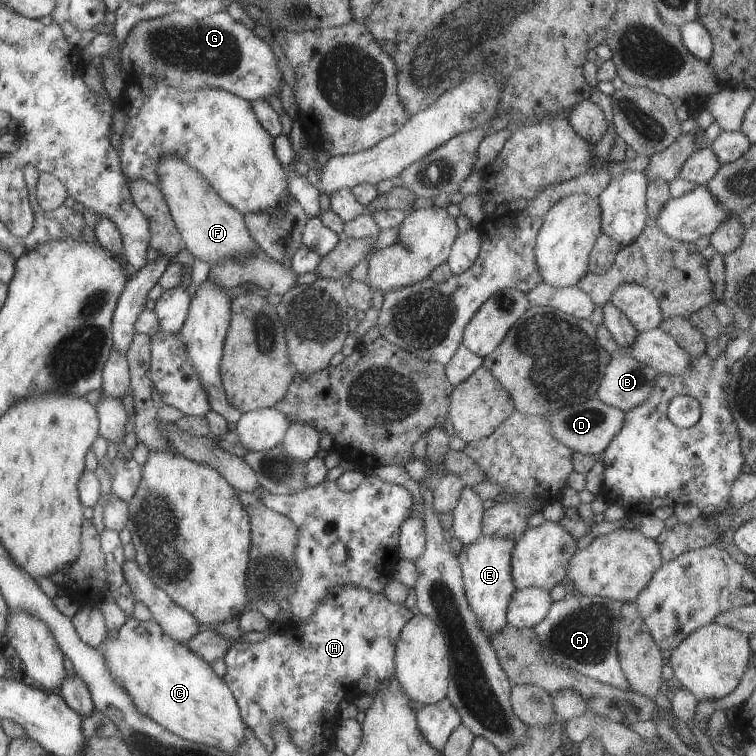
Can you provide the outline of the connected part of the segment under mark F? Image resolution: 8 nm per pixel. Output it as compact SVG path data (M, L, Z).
M165 154L155 168L156 188L169 208L187 259L198 259L213 266L221 260L245 258L251 252L259 250L257 242L251 240L249 230L244 226L243 216L233 206L223 202L197 170L185 166L185 162L175 154Z

